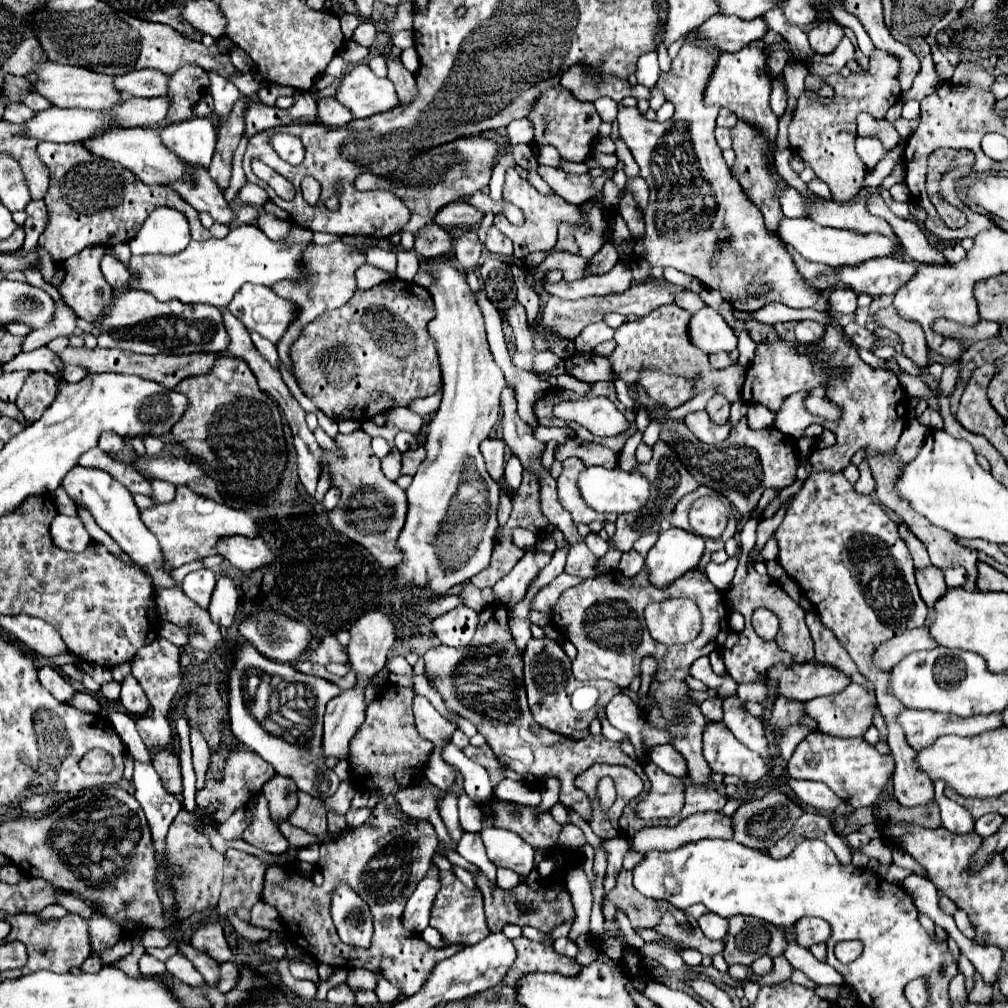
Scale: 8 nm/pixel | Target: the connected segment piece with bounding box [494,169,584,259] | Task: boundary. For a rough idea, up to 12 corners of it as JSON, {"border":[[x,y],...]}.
{"border":[[514,169],[504,201],[524,213],[494,225],[514,243],[514,257],[554,247],[556,223],[584,221],[578,205],[542,195]]}

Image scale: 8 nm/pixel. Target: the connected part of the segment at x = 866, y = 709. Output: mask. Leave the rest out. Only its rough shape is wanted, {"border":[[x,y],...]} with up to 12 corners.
{"border":[[856,683],[804,703],[820,733],[862,737],[874,695]]}

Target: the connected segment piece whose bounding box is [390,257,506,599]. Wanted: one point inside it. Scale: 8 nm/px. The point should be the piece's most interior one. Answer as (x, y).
(452, 501)

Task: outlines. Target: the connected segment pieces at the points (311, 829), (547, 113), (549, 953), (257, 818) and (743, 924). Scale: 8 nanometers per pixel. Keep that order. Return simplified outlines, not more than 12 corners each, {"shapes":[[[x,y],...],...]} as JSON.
{"shapes":[[[298,791],[290,815],[294,827],[318,841],[330,835],[324,803]],[[560,85],[528,115],[532,145],[568,161],[592,153],[600,115]],[[512,939],[518,957],[502,979],[516,987],[528,973],[582,971],[576,959],[548,943]],[[258,793],[248,805],[254,819],[242,839],[266,853],[284,853],[288,841],[272,825]],[[730,919],[722,957],[752,965],[786,947],[784,933],[762,919]]]}

